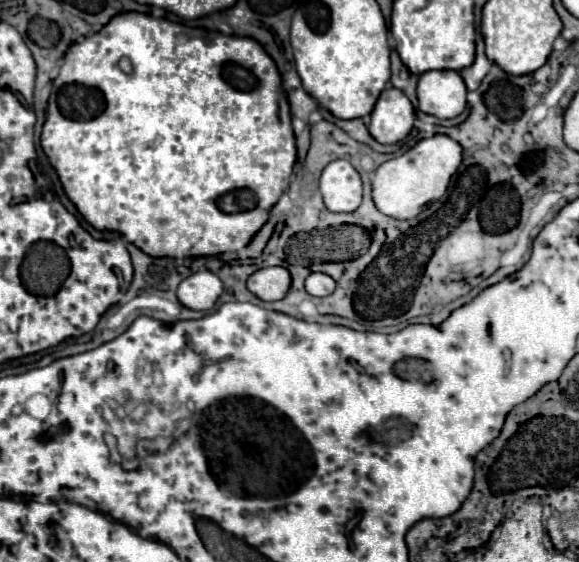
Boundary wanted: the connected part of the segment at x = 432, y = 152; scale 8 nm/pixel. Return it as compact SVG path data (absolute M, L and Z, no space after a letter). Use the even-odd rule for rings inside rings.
M435 134L431 138L419 140L403 156L383 162L371 180L373 202L377 210L397 220L415 218L425 204L439 200L445 194L451 176L461 166L461 160L463 160L461 154L463 150L459 142L455 142L445 134Z

